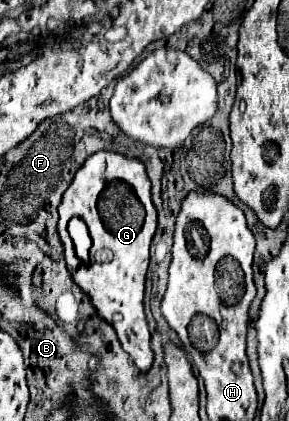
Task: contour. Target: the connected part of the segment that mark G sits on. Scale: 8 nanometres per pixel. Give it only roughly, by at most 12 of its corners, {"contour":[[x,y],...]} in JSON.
{"contour":[[85,159],[57,227],[85,219],[91,263],[73,281],[139,371],[153,363],[143,311],[157,211],[143,161]]}

